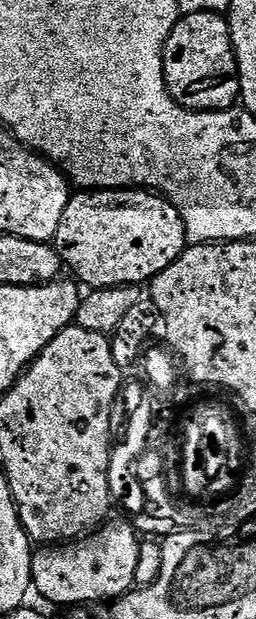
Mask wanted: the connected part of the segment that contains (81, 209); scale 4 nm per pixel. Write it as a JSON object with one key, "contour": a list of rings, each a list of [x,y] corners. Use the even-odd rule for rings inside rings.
{"contour":[[[80,190],[69,195],[66,210],[62,210],[54,247],[63,260],[63,267],[72,271],[71,275],[81,285],[89,284],[89,289],[144,286],[183,254],[184,220],[171,202],[152,190]]]}

